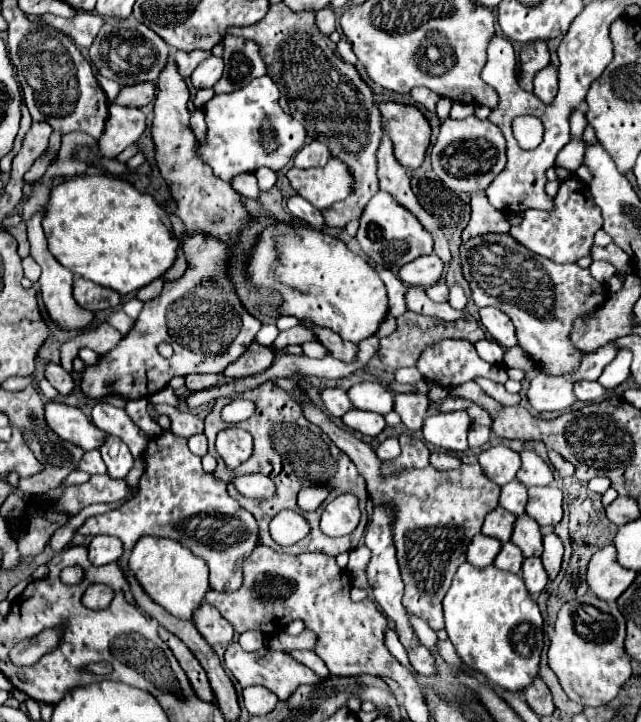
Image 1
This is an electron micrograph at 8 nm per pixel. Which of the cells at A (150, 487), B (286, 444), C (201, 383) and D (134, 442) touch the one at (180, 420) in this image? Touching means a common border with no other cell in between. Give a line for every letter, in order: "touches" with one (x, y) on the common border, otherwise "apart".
A: touches (177, 434)
B: touches (204, 426)
C: apart
D: apart

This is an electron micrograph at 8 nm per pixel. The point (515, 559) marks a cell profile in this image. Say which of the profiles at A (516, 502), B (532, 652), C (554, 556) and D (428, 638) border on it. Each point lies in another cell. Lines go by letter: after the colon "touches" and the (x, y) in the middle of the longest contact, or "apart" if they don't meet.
A: apart
B: touches (505, 570)
C: apart
D: apart

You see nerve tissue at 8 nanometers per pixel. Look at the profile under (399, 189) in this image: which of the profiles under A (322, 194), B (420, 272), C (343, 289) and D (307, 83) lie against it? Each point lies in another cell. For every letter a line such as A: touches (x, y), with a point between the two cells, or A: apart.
A: apart
B: touches (439, 257)
C: apart
D: touches (376, 159)

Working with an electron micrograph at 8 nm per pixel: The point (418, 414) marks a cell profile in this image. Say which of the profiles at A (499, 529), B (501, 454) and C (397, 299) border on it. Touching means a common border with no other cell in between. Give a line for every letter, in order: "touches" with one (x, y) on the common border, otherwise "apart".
A: apart
B: apart
C: apart

